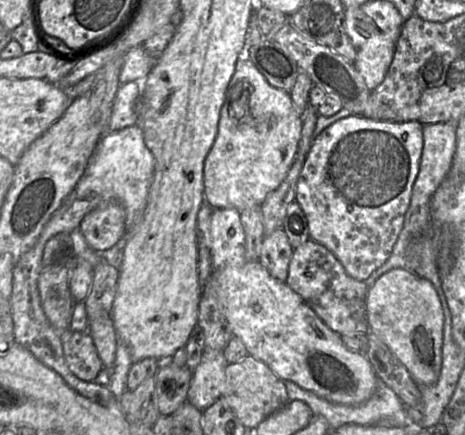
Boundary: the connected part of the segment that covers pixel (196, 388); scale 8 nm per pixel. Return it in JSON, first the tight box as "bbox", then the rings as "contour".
{"bbox":[187,350,227,411],"contour":[[[204,350],[193,371],[187,403],[200,411],[214,404],[224,390],[227,364],[222,350]]]}

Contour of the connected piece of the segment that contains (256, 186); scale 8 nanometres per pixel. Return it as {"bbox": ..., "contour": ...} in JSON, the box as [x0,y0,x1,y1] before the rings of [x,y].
{"bbox":[204,60,302,212],"contour":[[[238,60],[235,66],[234,74],[227,88],[225,102],[220,111],[217,136],[204,162],[204,201],[212,208],[233,208],[239,212],[254,205],[261,205],[265,197],[271,191],[276,189],[287,175],[298,150],[301,127],[302,117],[298,114],[295,107],[293,106],[290,95],[271,86],[250,60]]]}

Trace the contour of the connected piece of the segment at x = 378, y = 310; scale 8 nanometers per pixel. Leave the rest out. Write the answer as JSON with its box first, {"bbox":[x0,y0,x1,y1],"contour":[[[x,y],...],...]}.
{"bbox":[366,269,443,385],"contour":[[[392,269],[367,290],[366,318],[373,332],[409,371],[415,383],[432,385],[442,367],[443,308],[433,284],[410,270]]]}

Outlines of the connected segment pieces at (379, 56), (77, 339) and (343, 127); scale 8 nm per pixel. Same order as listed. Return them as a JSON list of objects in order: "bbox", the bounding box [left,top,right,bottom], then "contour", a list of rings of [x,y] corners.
[{"bbox":[344,1,404,90],"contour":[[[369,1],[344,10],[344,29],[356,50],[353,65],[361,74],[369,90],[384,79],[394,56],[404,19],[395,6],[387,1]]]},{"bbox":[61,329,103,382],"contour":[[[66,329],[61,334],[61,343],[70,371],[84,382],[95,382],[103,364],[90,334]]]},{"bbox":[294,114,423,281],"contour":[[[350,114],[328,126],[312,141],[296,183],[294,202],[305,214],[310,239],[332,252],[354,279],[364,281],[392,252],[419,171],[423,126],[417,121],[383,121]]]}]

